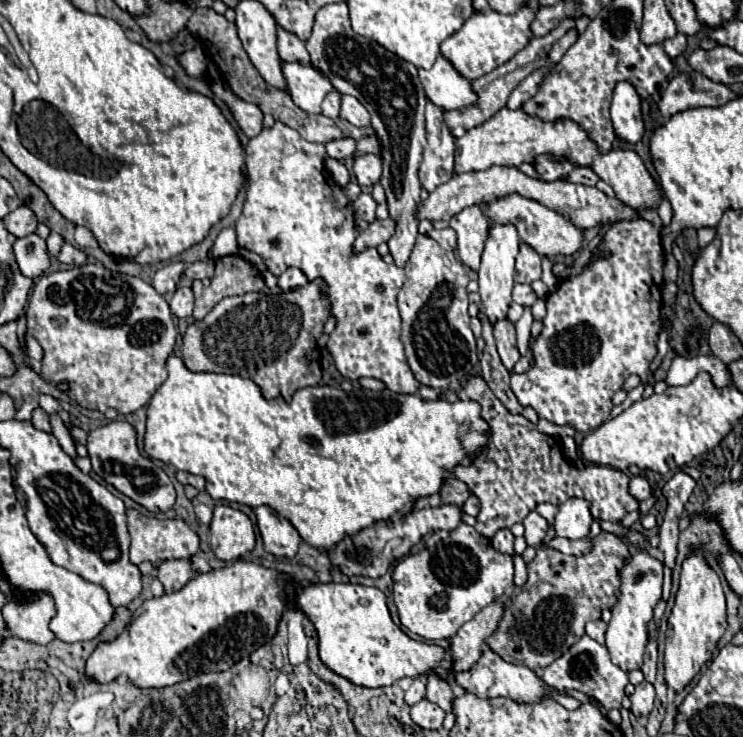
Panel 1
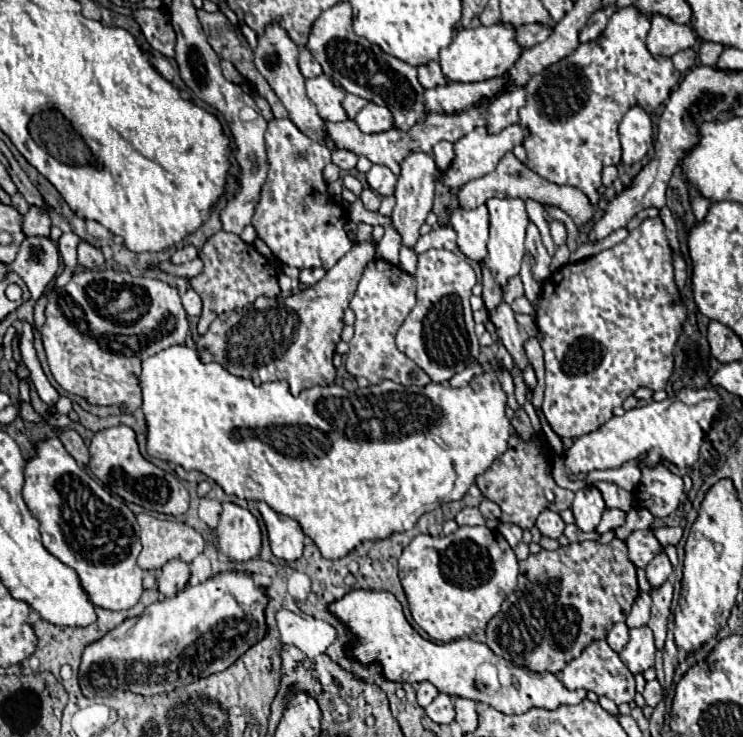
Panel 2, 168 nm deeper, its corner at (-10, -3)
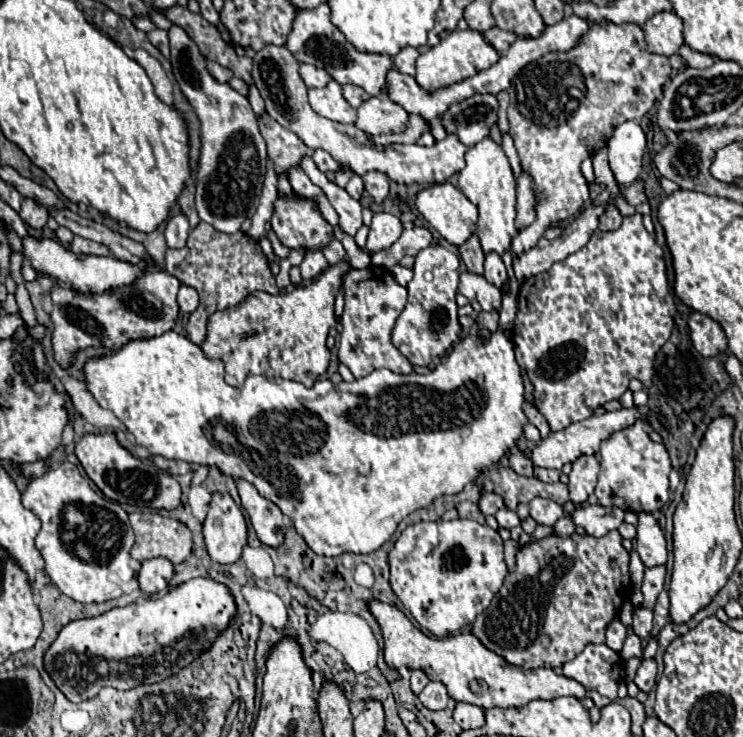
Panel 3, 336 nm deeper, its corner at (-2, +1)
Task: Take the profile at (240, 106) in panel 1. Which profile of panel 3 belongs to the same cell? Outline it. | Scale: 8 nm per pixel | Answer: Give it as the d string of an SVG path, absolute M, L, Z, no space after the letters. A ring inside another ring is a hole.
M173 25L169 29L169 41L171 41L171 65L173 75L191 103L193 111L199 117L201 123L201 153L199 153L199 165L197 165L197 185L195 185L195 207L201 217L201 221L213 225L221 233L237 233L245 219L249 219L261 197L263 177L265 177L265 161L267 161L267 149L265 141L257 127L257 117L249 105L249 99L233 91L227 83L217 83L209 71L205 69L205 57L199 53L199 47L183 29Z

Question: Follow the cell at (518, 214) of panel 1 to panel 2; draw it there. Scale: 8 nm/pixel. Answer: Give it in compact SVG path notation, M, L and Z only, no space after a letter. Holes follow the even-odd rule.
M551 219L549 221L549 231L551 231L551 237L553 237L555 245L563 245L567 241L567 227L561 221Z

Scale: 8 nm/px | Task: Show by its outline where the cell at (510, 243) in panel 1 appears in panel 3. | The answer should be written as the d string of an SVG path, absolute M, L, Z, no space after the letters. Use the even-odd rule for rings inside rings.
M485 137L477 145L471 145L465 153L465 167L457 173L457 177L459 189L473 205L477 205L477 233L483 251L487 253L487 249L491 249L503 255L509 249L515 233L515 177L501 145L495 143L491 137Z

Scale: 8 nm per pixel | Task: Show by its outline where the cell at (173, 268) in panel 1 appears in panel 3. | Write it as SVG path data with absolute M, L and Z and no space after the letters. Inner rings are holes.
M175 213L167 219L165 237L167 237L167 245L171 249L179 249L179 245L185 245L187 233L189 233L189 221L183 213Z

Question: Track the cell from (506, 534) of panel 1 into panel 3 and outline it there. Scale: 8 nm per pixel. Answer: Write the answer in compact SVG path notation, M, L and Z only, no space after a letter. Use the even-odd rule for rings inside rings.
M507 507L499 509L499 513L495 513L495 519L497 519L499 527L505 527L505 529L513 529L513 527L517 527L521 523L519 515L515 511L507 509Z

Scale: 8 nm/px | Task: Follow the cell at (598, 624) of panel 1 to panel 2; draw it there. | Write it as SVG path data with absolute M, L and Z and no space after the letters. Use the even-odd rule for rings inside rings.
M615 623L613 629L607 633L607 643L613 651L621 651L629 639L629 629L625 623Z

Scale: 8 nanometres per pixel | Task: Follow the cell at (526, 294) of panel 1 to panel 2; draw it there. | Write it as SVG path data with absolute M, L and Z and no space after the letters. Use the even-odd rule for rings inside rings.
M513 277L509 283L507 283L507 293L503 293L503 299L505 303L513 303L513 299L517 297L523 297L525 291L523 291L523 283L519 277Z

